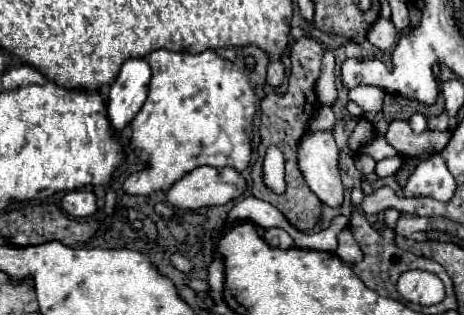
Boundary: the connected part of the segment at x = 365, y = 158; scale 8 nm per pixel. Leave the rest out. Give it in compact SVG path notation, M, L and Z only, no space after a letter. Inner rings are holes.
M359 155L359 158L356 156L354 159L354 165L358 171L362 171L364 175L372 173L374 167L376 167L376 161L369 155Z

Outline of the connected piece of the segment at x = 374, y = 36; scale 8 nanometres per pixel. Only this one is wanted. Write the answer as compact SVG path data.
M380 17L380 19L370 27L370 31L368 31L368 41L370 41L372 45L376 45L378 49L388 51L388 49L392 49L392 45L396 43L396 35L398 35L398 31L396 31L396 27L392 25L392 21Z

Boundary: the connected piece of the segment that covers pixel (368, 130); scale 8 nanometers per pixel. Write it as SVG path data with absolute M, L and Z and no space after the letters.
M358 121L358 125L356 125L356 129L354 129L354 133L350 135L350 141L348 141L348 145L350 145L350 153L354 155L366 141L370 141L374 137L374 129L372 129L372 125L368 123L368 121Z

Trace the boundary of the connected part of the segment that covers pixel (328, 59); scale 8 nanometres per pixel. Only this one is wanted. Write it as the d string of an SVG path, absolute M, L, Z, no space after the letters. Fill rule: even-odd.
M324 51L322 73L316 81L316 97L322 105L332 105L336 101L336 65L332 51Z

